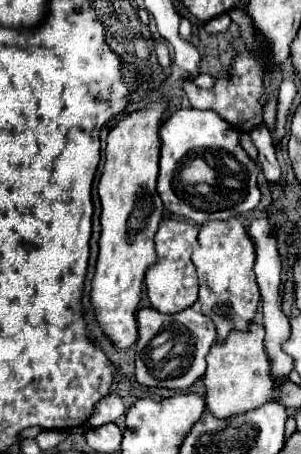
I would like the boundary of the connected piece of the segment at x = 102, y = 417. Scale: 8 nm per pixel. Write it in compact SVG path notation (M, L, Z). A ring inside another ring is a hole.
M107 395L103 397L97 405L95 405L95 413L89 419L91 427L101 427L105 423L113 423L117 421L121 415L125 414L125 406L121 397L117 395Z

